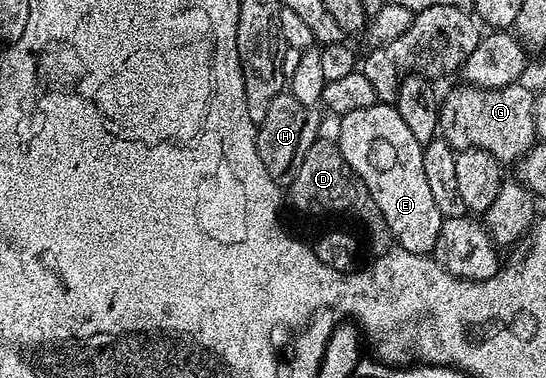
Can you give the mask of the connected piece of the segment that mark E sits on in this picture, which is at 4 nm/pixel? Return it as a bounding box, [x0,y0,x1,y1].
[335,103,443,255]

